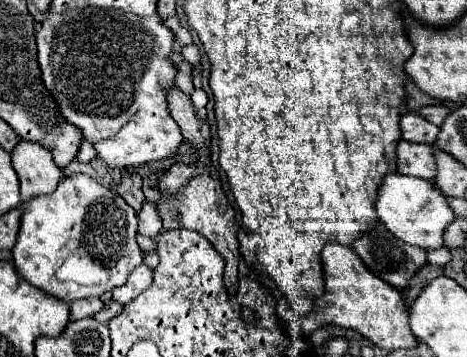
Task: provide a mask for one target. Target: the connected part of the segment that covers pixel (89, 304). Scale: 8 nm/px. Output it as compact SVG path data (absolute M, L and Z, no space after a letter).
M86 297L86 299L78 299L74 303L70 303L70 319L84 319L90 317L94 313L98 313L102 309L102 301L100 297Z

